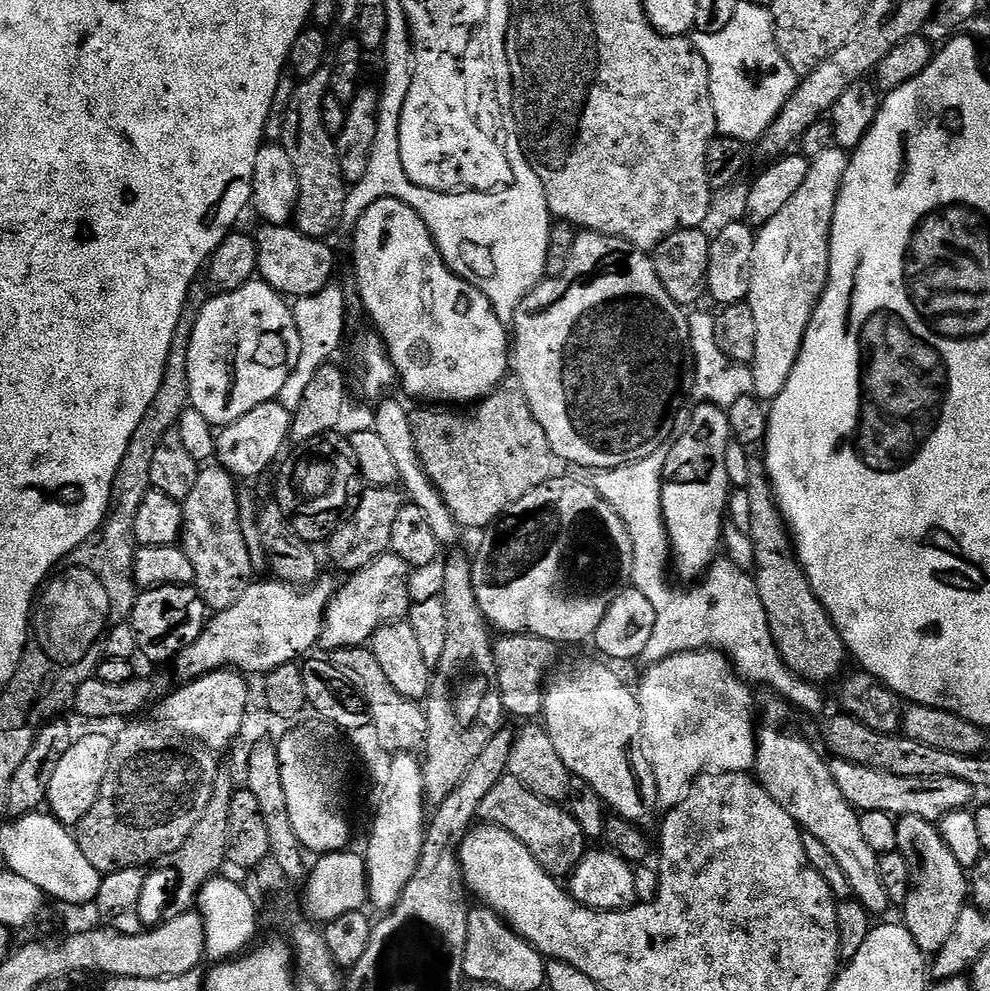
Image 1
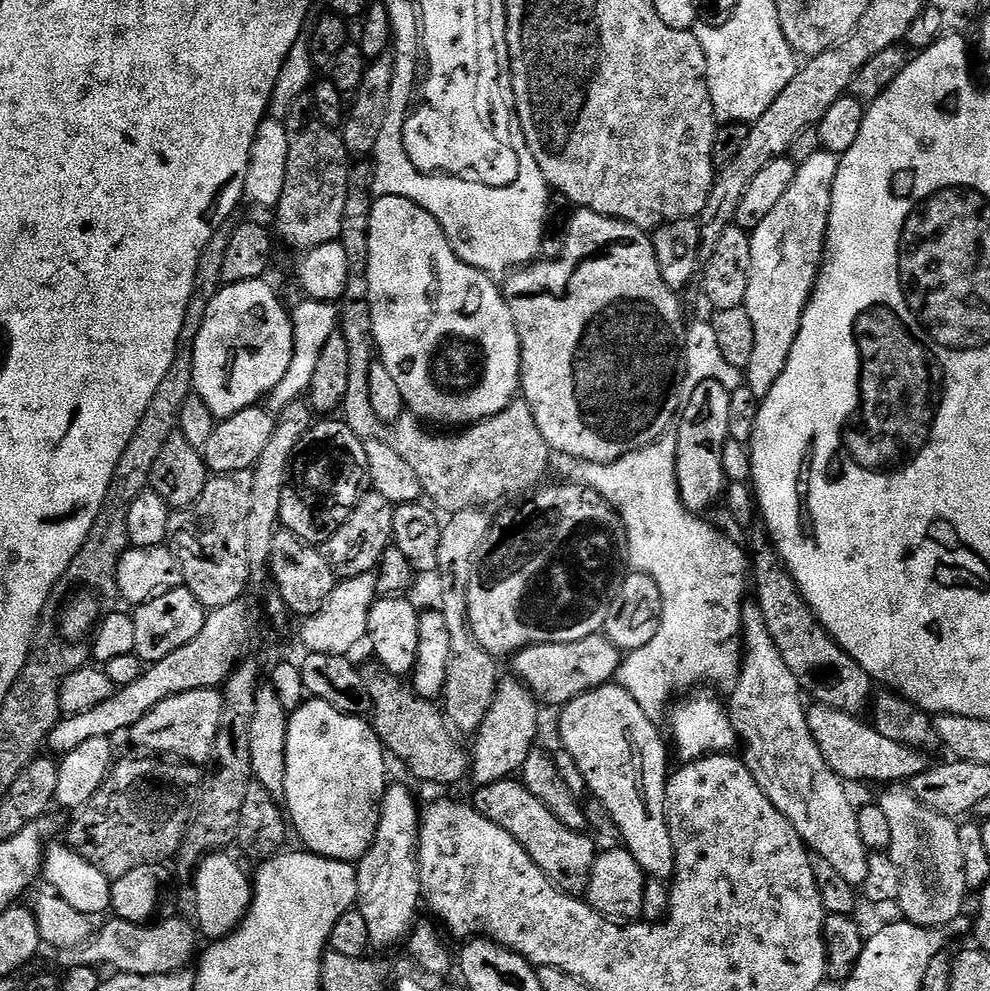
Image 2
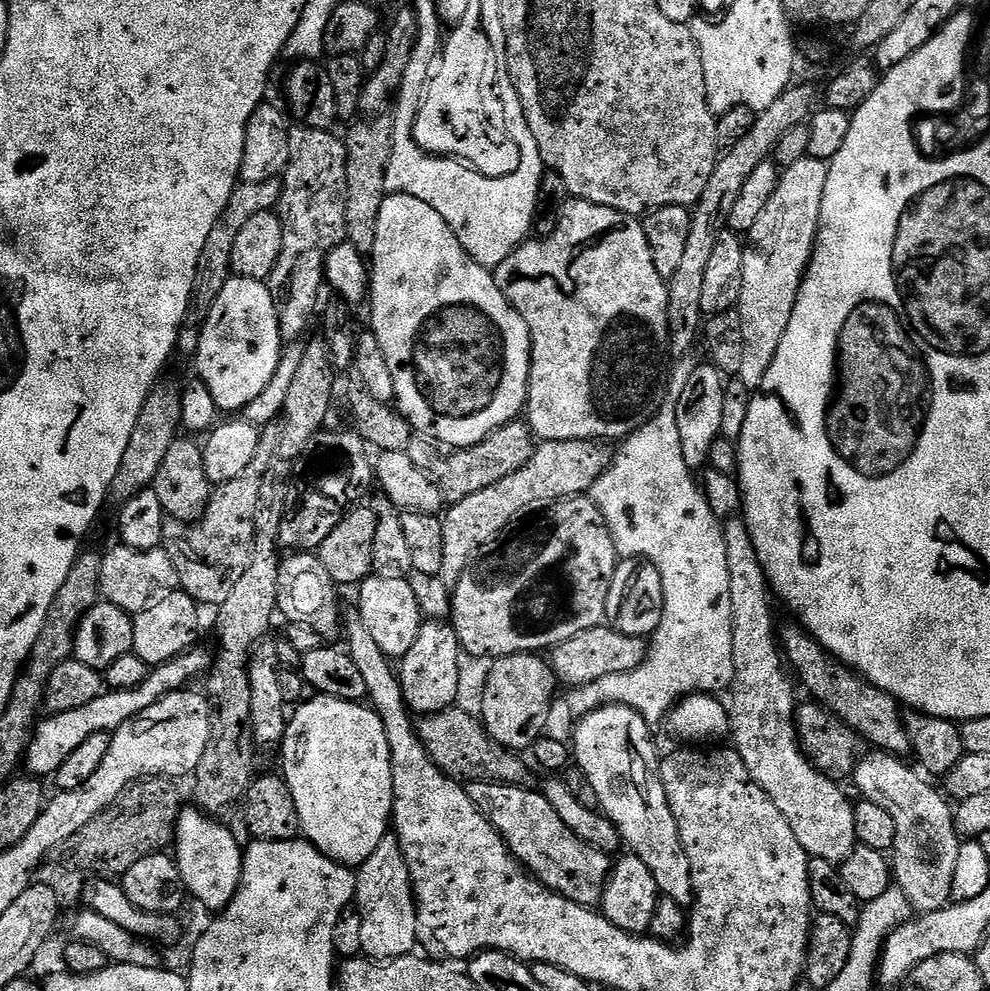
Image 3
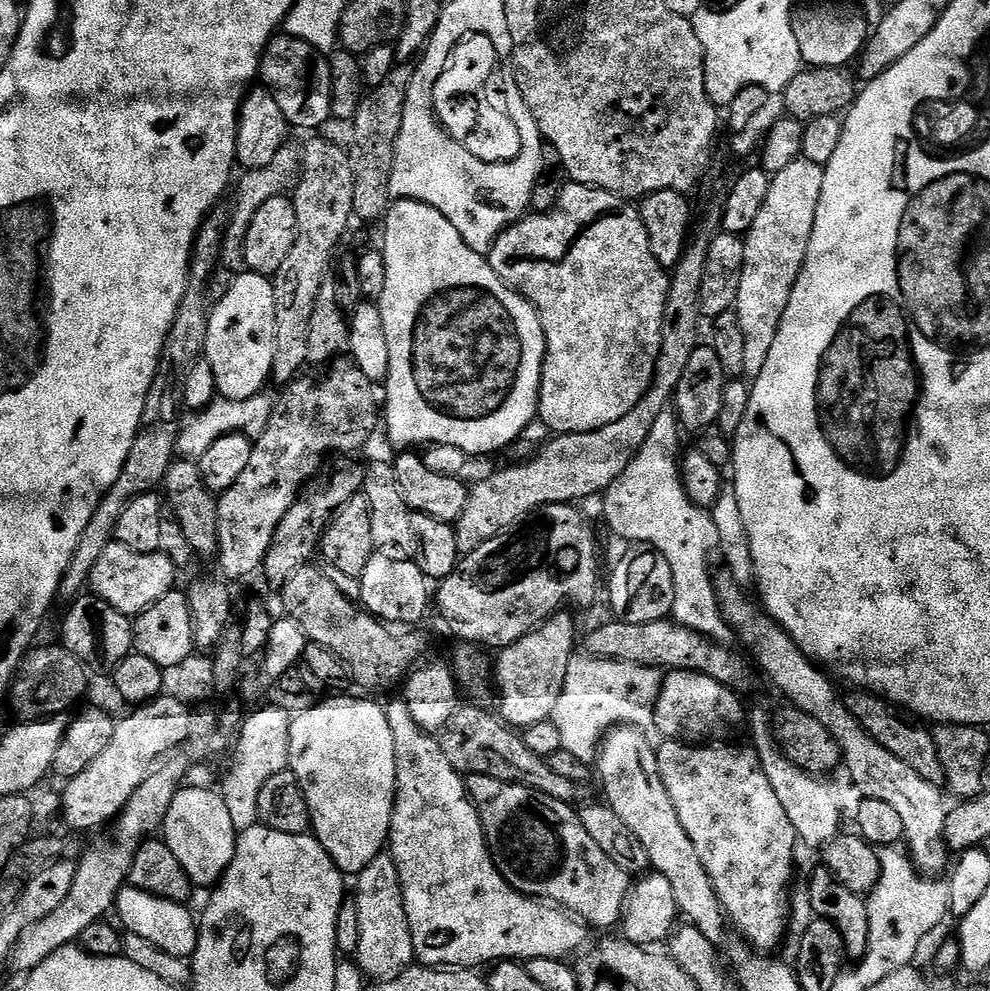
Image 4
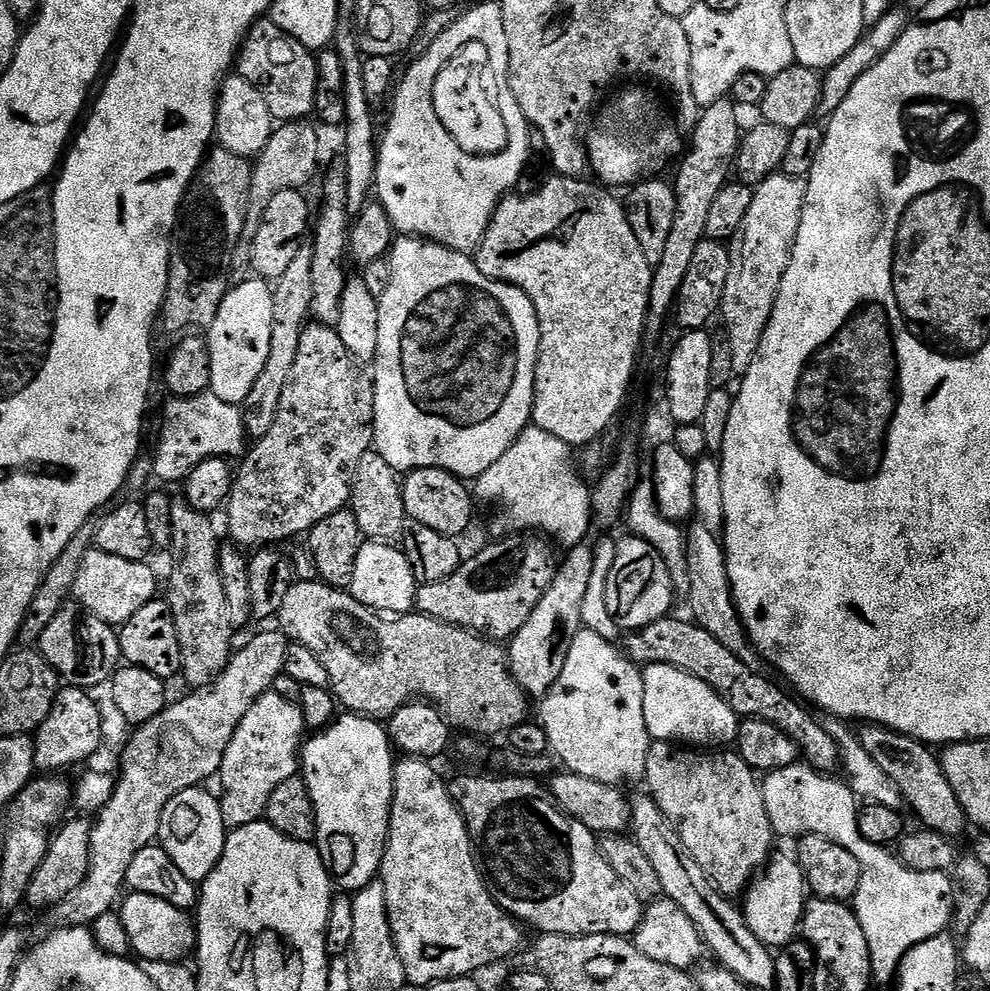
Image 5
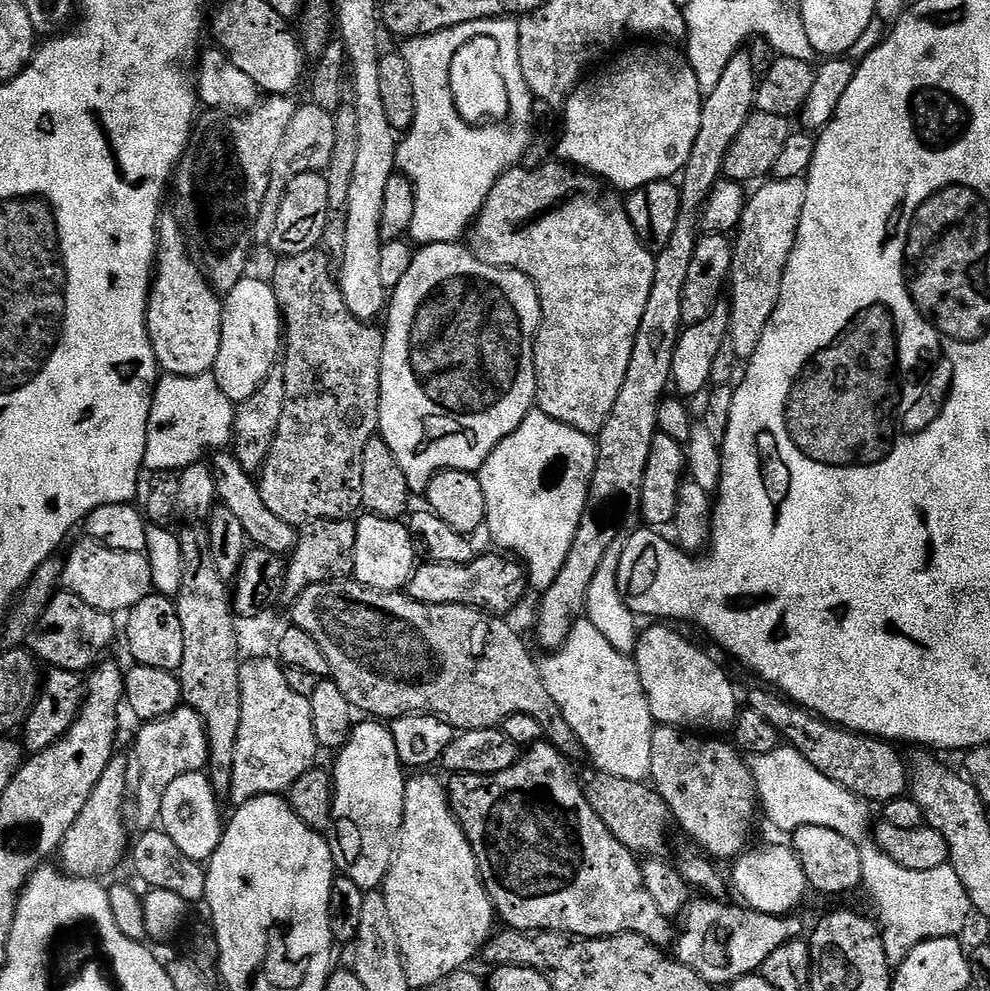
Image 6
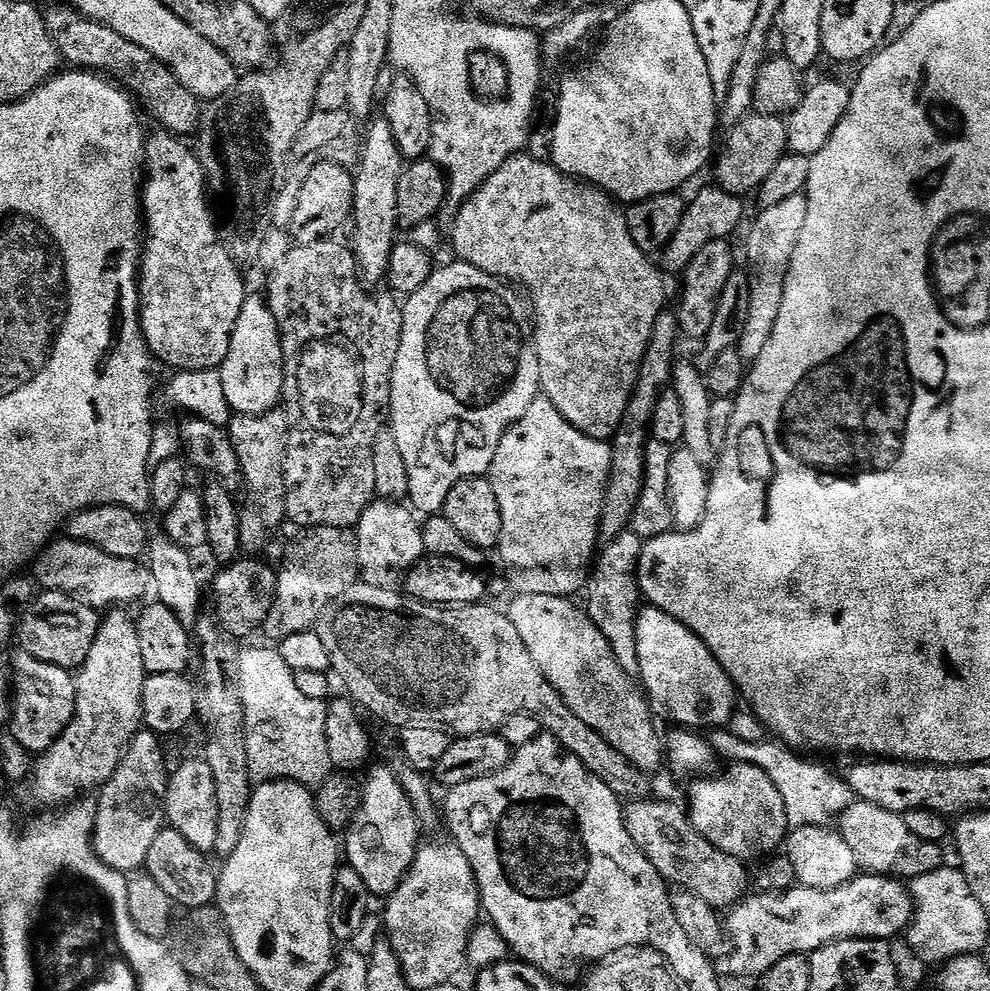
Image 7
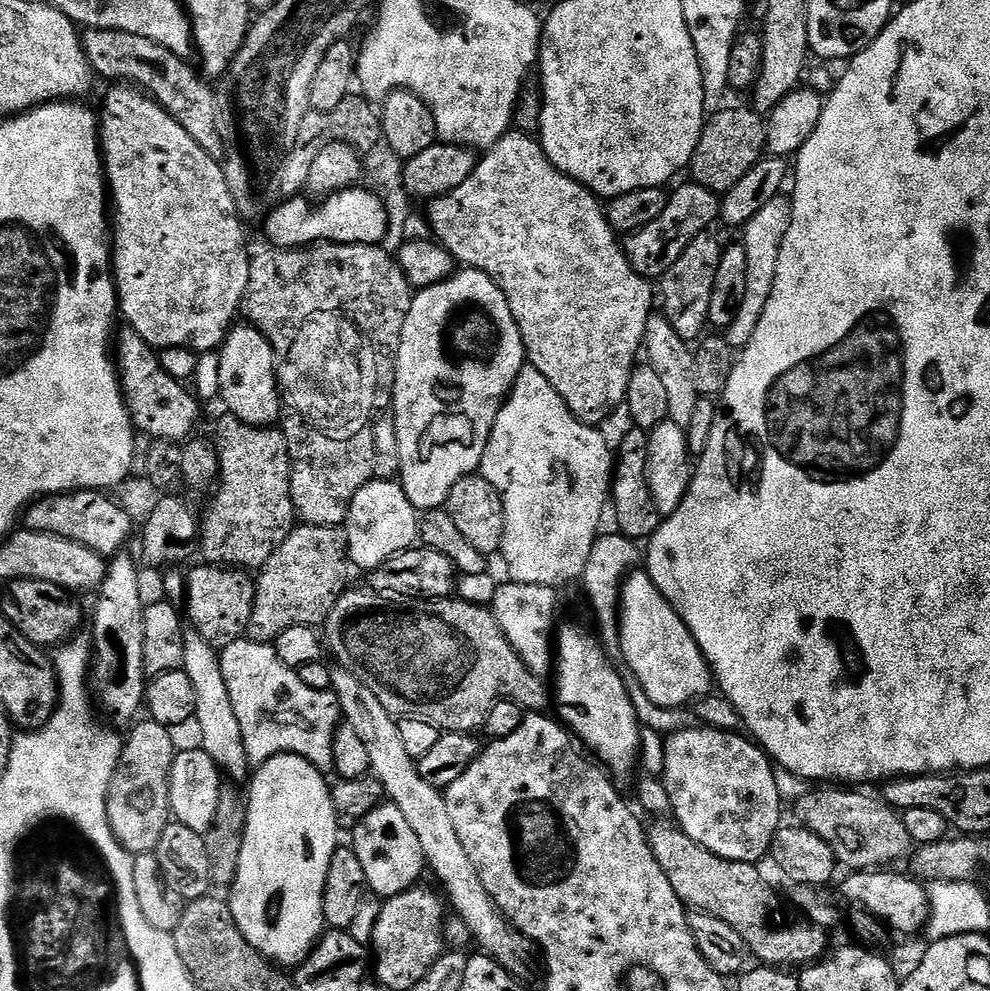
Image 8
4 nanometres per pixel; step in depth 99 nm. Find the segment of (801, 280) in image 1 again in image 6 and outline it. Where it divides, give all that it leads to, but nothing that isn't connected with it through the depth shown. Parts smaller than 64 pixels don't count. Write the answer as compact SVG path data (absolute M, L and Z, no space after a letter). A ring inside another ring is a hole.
M772 178L757 188L760 189L756 193L751 193L734 236L730 277L730 342L742 362L751 360L754 350L758 350L758 342L762 342L762 334L778 306L784 271L796 245L802 206L806 206L808 181L804 178Z

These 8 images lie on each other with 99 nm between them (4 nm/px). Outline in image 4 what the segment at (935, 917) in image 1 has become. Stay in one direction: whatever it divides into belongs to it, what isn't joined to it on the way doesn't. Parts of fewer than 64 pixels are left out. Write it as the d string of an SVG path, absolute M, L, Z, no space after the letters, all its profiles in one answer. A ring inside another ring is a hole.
M721 571L721 576L719 573L714 583L720 612L732 629L735 639L740 639L748 647L747 655L754 661L755 667L759 671L761 668L768 675L769 682L788 699L785 701L791 707L810 714L810 718L818 718L818 722L822 722L822 726L830 730L840 747L843 767L848 767L848 776L856 783L857 790L861 792L859 795L864 798L878 798L878 802L886 802L894 806L894 810L898 810L898 815L902 817L904 840L908 844L906 852L912 867L923 877L939 877L939 872L944 867L945 871L950 864L948 843L944 841L944 827L949 813L949 809L944 808L945 793L937 785L923 780L913 768L902 762L902 758L894 758L890 750L878 746L878 742L874 742L874 738L870 738L870 734L866 734L866 730L858 726L843 701L838 696L836 700L831 682L820 673L823 671L804 655L767 612L748 604L744 597L747 596L745 591L738 586L738 582L734 582L728 571Z

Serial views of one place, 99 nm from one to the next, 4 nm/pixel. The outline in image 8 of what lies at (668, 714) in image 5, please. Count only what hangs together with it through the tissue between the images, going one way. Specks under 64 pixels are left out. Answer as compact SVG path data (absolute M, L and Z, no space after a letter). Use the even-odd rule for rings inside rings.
M638 571L628 572L620 588L618 649L620 648L621 654L624 655L629 670L636 675L635 683L644 691L649 704L657 704L665 710L680 708L688 703L691 705L713 691L714 677L708 659L690 634L686 622L682 622L682 618L673 610L670 602L662 598L662 594L648 577L647 571Z

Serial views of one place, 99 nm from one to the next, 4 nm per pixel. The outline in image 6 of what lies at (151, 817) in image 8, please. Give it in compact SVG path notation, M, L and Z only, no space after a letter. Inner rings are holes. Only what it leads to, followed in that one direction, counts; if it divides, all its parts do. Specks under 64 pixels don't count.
M117 754L113 756L110 766L106 766L106 774L102 774L102 778L98 778L98 786L94 786L94 794L90 794L90 802L86 802L86 806L82 806L82 814L78 814L78 818L74 821L74 826L70 826L70 830L66 834L66 838L60 843L60 851L58 853L58 864L61 869L69 876L75 876L78 880L94 880L104 878L107 872L112 872L120 863L125 863L126 853L130 848L130 839L128 840L128 828L124 825L124 803L130 800L130 780L128 784L128 768L130 772L130 764L122 758L123 755Z

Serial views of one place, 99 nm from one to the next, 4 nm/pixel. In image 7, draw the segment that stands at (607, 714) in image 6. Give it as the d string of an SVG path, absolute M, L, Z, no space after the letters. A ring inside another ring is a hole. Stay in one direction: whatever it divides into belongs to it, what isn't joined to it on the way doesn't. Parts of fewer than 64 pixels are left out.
M516 594L508 602L506 614L510 622L514 622L514 630L518 630L526 650L530 650L530 658L534 658L538 670L542 670L546 682L558 690L566 706L570 706L570 710L574 710L574 714L578 714L578 718L590 726L590 730L606 738L606 742L610 742L610 746L614 746L614 750L618 750L618 754L625 756L635 768L645 774L652 774L656 768L656 752L658 756L656 728L652 725L654 713L648 706L645 693L638 687L637 681L622 670L610 643L602 636L587 611L579 603L576 605L575 599L550 594Z

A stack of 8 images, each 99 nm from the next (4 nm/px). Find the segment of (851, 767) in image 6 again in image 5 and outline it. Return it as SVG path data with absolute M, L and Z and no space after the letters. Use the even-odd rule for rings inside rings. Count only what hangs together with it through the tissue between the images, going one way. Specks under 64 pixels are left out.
M667 616L639 629L628 640L626 654L633 663L647 666L653 663L672 664L703 676L709 684L722 693L725 700L736 710L737 717L772 721L787 730L800 743L802 756L815 769L830 770L841 763L842 748L836 740L816 721L816 716L804 704L799 704L780 684L775 684L764 672L751 668L741 653L730 650L710 630L691 619L678 620Z

